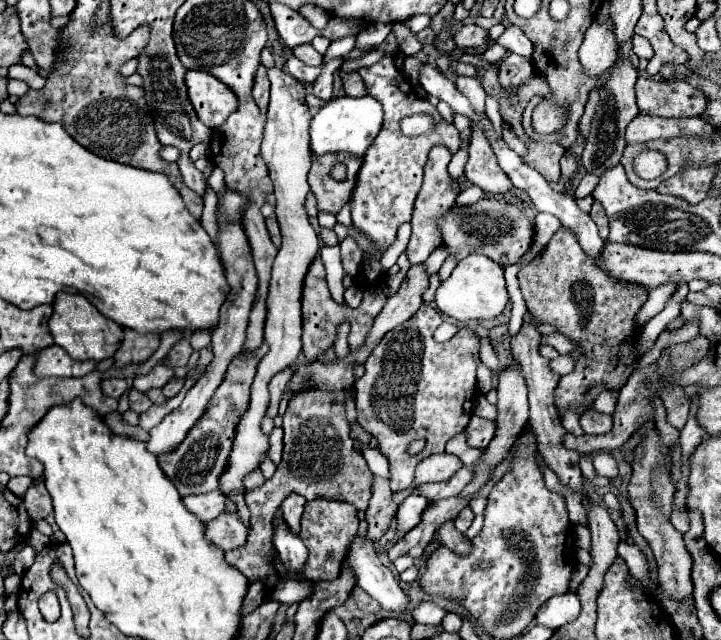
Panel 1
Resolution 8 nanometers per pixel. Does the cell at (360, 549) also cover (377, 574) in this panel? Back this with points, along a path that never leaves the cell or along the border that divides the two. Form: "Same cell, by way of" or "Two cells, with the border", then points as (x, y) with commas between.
Same cell, by way of (365, 562)

